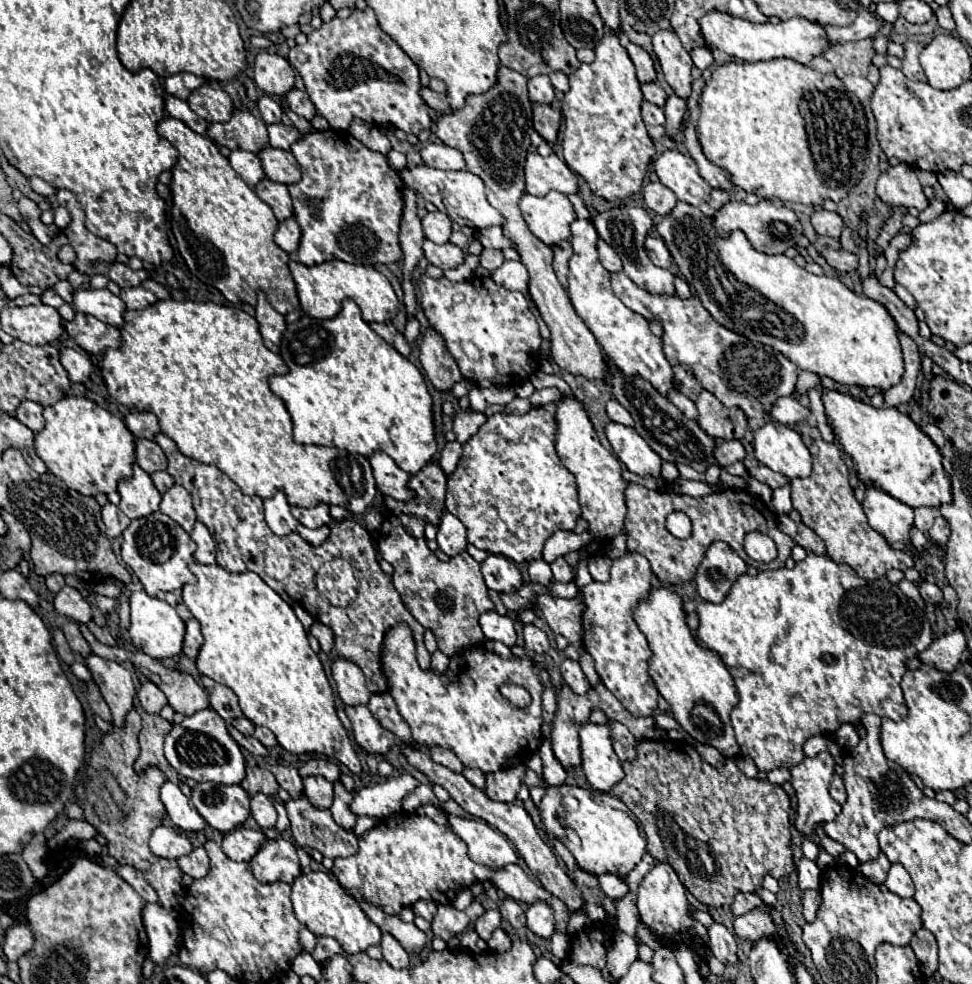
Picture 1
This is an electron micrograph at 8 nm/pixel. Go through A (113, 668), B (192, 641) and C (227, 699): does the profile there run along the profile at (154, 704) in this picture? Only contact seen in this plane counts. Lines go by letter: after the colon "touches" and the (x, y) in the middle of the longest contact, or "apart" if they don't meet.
A: touches (135, 694)
B: apart
C: apart

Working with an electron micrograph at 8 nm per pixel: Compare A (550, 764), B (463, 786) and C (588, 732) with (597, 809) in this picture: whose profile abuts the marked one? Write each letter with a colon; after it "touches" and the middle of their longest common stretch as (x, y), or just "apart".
A: touches (557, 784)
B: touches (544, 836)
C: touches (597, 790)

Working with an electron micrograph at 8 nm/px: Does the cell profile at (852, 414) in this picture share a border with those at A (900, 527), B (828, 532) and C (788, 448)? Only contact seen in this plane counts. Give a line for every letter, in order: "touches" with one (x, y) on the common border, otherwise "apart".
A: touches (890, 495)
B: touches (843, 455)
C: apart

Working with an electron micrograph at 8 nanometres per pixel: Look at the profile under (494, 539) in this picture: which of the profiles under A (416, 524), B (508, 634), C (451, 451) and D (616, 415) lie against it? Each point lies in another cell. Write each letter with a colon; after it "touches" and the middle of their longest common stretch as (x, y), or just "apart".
A: apart
B: apart
C: touches (457, 462)
D: apart

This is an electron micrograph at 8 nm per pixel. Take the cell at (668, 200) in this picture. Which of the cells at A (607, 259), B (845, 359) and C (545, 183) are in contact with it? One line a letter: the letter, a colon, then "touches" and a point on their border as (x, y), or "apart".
A: apart
B: touches (671, 210)
C: apart

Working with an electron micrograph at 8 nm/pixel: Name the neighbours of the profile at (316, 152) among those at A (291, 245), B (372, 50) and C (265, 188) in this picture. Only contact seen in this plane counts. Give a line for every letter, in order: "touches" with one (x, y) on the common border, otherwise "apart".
A: touches (300, 232)
B: touches (339, 129)
C: touches (291, 200)

